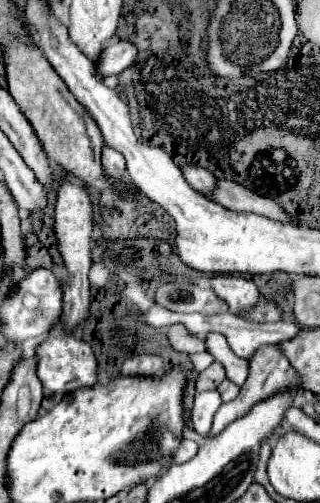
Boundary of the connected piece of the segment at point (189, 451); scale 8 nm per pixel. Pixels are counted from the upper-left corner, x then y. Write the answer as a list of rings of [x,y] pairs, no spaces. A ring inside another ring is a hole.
[[[182,438],[182,440],[180,440],[180,446],[172,452],[172,462],[174,462],[174,464],[182,464],[182,462],[190,460],[196,452],[198,452],[198,444],[196,444],[194,440]]]

